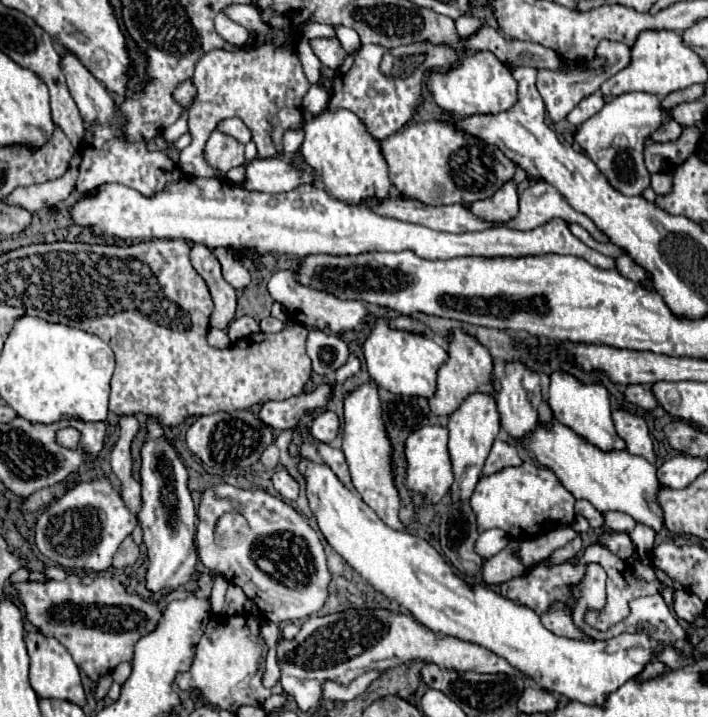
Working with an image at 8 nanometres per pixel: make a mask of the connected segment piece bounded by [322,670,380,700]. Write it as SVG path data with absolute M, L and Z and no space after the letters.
M374 670L374 672L366 672L366 674L358 676L350 684L340 684L336 680L326 680L322 684L322 696L324 698L330 698L330 700L352 700L358 694L362 694L368 688L368 684L372 680L376 680L378 676L380 676L380 672Z

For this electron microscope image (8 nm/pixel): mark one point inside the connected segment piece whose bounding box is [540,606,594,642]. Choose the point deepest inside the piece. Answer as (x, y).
(558, 623)

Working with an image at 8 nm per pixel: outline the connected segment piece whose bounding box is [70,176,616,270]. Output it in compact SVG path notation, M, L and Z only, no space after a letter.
M182 176L182 182L178 186L170 186L166 194L158 194L158 198L142 198L136 190L130 190L128 186L102 186L98 190L98 198L86 198L80 200L72 210L72 218L80 226L92 228L96 234L108 234L124 240L152 240L152 238L182 238L186 242L204 244L208 248L232 248L236 252L256 252L264 256L266 252L272 254L288 254L296 258L304 258L310 254L330 254L330 256L358 256L366 252L402 252L412 250L420 258L426 260L448 260L456 256L482 256L482 258L524 258L524 256L544 256L544 254L572 254L588 260L592 266L598 268L616 268L614 258L604 256L592 248L588 248L584 242L574 238L570 234L568 224L562 218L552 218L544 226L538 226L534 230L514 230L506 226L498 226L494 230L482 230L482 232L464 232L464 234L450 234L450 232L436 232L422 224L412 222L400 222L388 216L380 216L368 206L346 206L344 202L338 202L336 198L328 196L324 188L318 184L300 184L298 188L282 194L262 194L262 192L250 192L242 190L238 184L230 184L226 180L216 178L186 178Z

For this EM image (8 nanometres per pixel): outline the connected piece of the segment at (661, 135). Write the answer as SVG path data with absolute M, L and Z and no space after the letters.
M668 122L655 132L651 138L655 142L667 143L676 141L682 134L682 127L676 122Z

